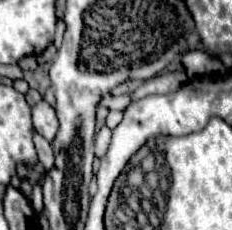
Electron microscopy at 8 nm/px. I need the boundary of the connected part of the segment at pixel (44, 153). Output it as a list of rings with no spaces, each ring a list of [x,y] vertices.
[[[35,134],[33,140],[35,140],[37,154],[39,154],[39,162],[41,162],[43,170],[49,172],[49,170],[53,168],[53,148],[51,148],[51,144],[49,144],[43,136],[39,136],[39,134]]]

